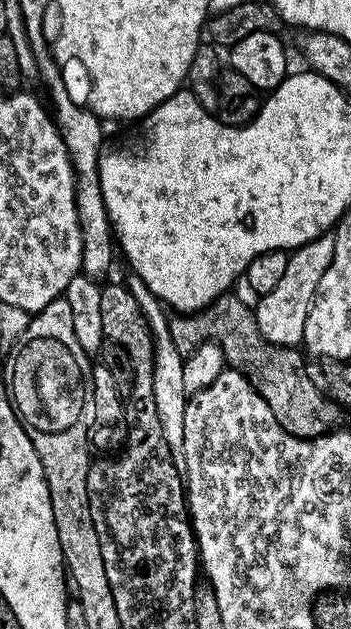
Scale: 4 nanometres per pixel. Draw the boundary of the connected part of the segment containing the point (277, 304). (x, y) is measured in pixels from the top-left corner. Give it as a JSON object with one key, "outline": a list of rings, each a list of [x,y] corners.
{"outline":[[[327,233],[308,241],[302,247],[289,252],[288,269],[280,276],[280,282],[272,289],[272,293],[261,296],[254,308],[256,325],[260,325],[260,333],[270,343],[281,347],[298,347],[304,337],[304,321],[308,321],[308,313],[316,297],[320,277],[328,270],[333,257],[334,235]]]}

